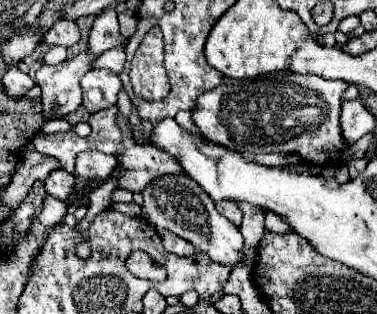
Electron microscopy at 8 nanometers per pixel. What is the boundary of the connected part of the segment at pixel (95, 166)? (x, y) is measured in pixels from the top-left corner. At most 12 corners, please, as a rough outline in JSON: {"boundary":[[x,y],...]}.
{"boundary":[[97,150],[79,154],[73,176],[89,190],[79,192],[85,200],[101,186],[117,166],[115,156]]}

